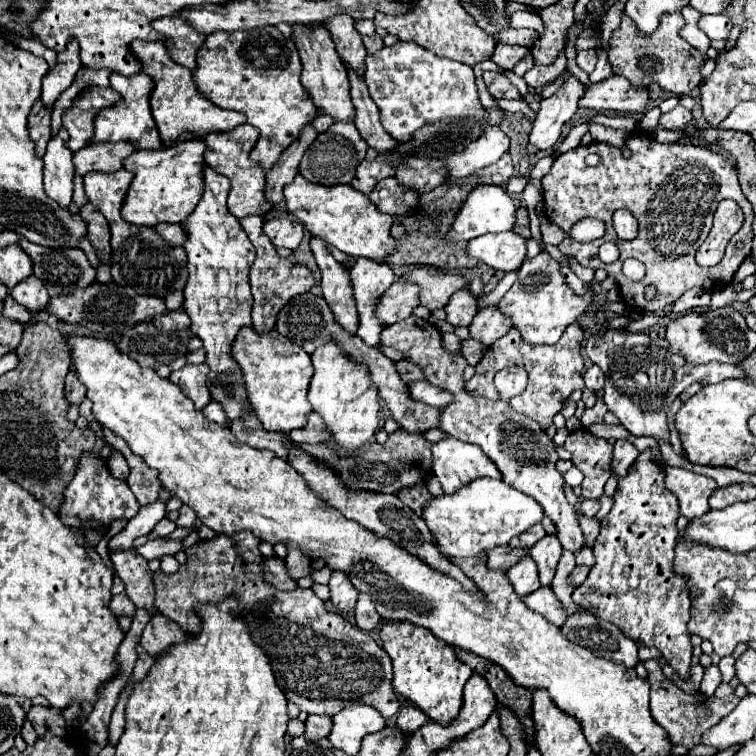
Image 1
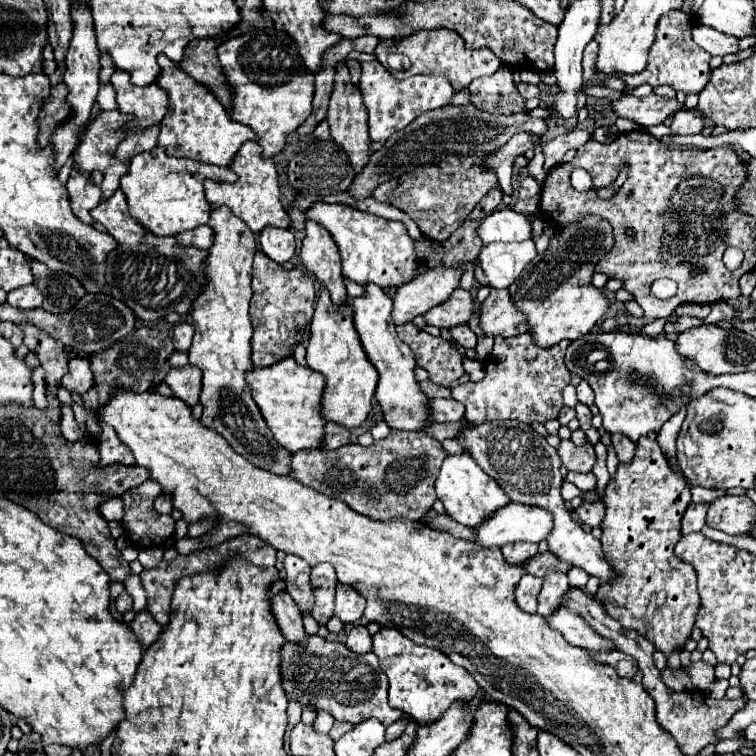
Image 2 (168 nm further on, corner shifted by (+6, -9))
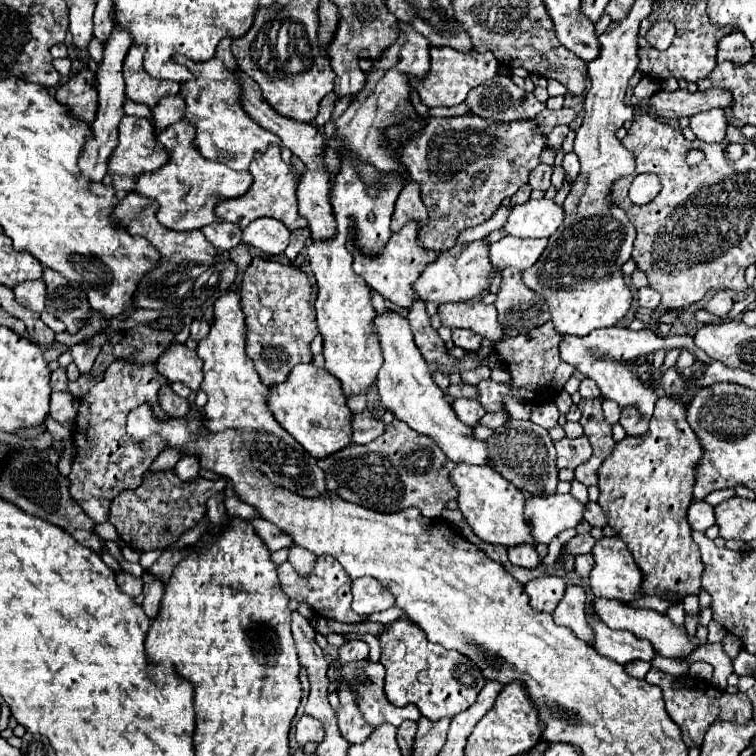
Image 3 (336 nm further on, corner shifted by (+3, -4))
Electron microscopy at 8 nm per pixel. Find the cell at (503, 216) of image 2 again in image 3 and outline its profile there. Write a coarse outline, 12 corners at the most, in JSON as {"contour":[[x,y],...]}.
{"contour":[[553,199],[513,207],[503,229],[513,237],[551,237],[563,219]]}

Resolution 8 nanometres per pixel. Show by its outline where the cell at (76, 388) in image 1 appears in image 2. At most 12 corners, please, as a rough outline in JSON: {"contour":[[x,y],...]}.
{"contour":[[72,358],[62,386],[84,394],[94,380],[88,358]]}

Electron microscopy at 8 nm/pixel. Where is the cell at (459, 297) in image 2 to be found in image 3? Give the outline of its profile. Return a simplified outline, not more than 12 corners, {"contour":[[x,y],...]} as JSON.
{"contour":[[479,299],[439,305],[441,321],[497,343],[495,307]]}

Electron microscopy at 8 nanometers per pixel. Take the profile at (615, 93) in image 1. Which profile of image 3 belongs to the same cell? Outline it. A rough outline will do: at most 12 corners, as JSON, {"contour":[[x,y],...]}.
{"contour":[[725,89],[657,91],[647,103],[661,119],[731,107]]}

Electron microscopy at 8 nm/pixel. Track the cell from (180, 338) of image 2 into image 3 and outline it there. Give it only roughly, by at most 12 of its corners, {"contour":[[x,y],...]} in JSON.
{"contour":[[207,321],[191,325],[191,339],[201,341],[209,335]]}

